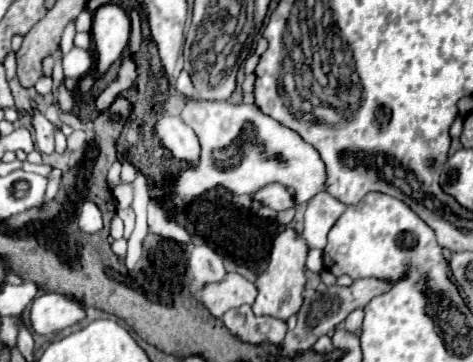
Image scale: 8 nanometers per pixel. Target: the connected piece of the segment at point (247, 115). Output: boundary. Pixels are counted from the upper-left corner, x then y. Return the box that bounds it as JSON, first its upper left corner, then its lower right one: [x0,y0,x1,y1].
[167,98,325,202]

